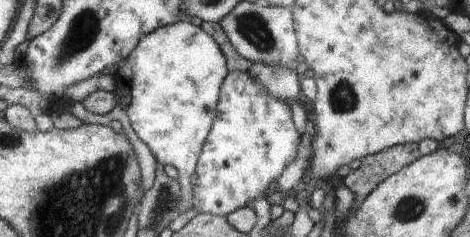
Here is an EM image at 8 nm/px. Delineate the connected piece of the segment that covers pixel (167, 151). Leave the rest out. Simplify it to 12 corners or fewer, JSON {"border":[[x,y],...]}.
{"border":[[201,26],[141,37],[114,93],[193,208],[227,61]]}

